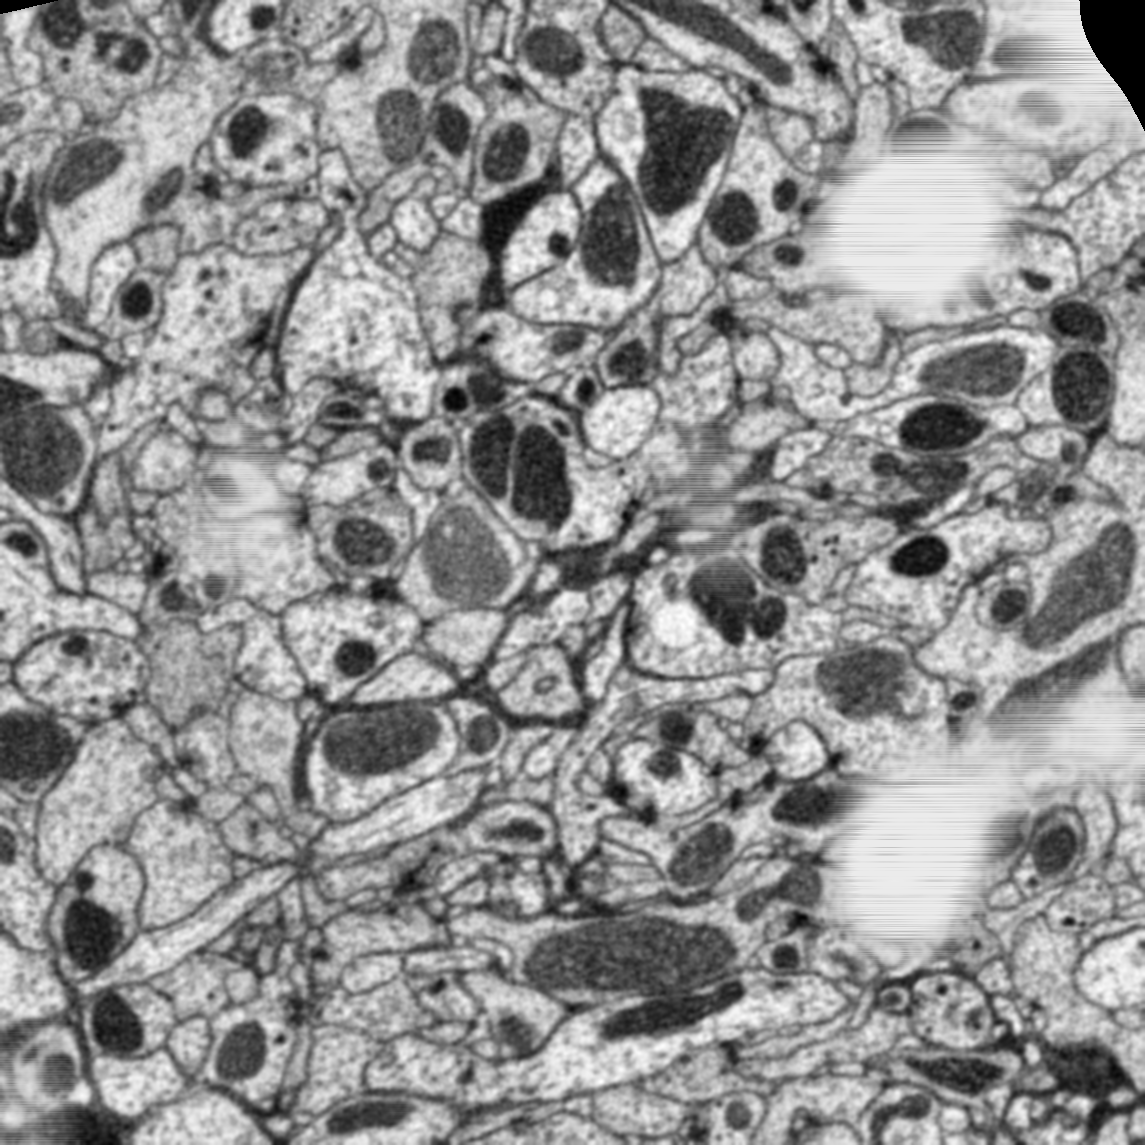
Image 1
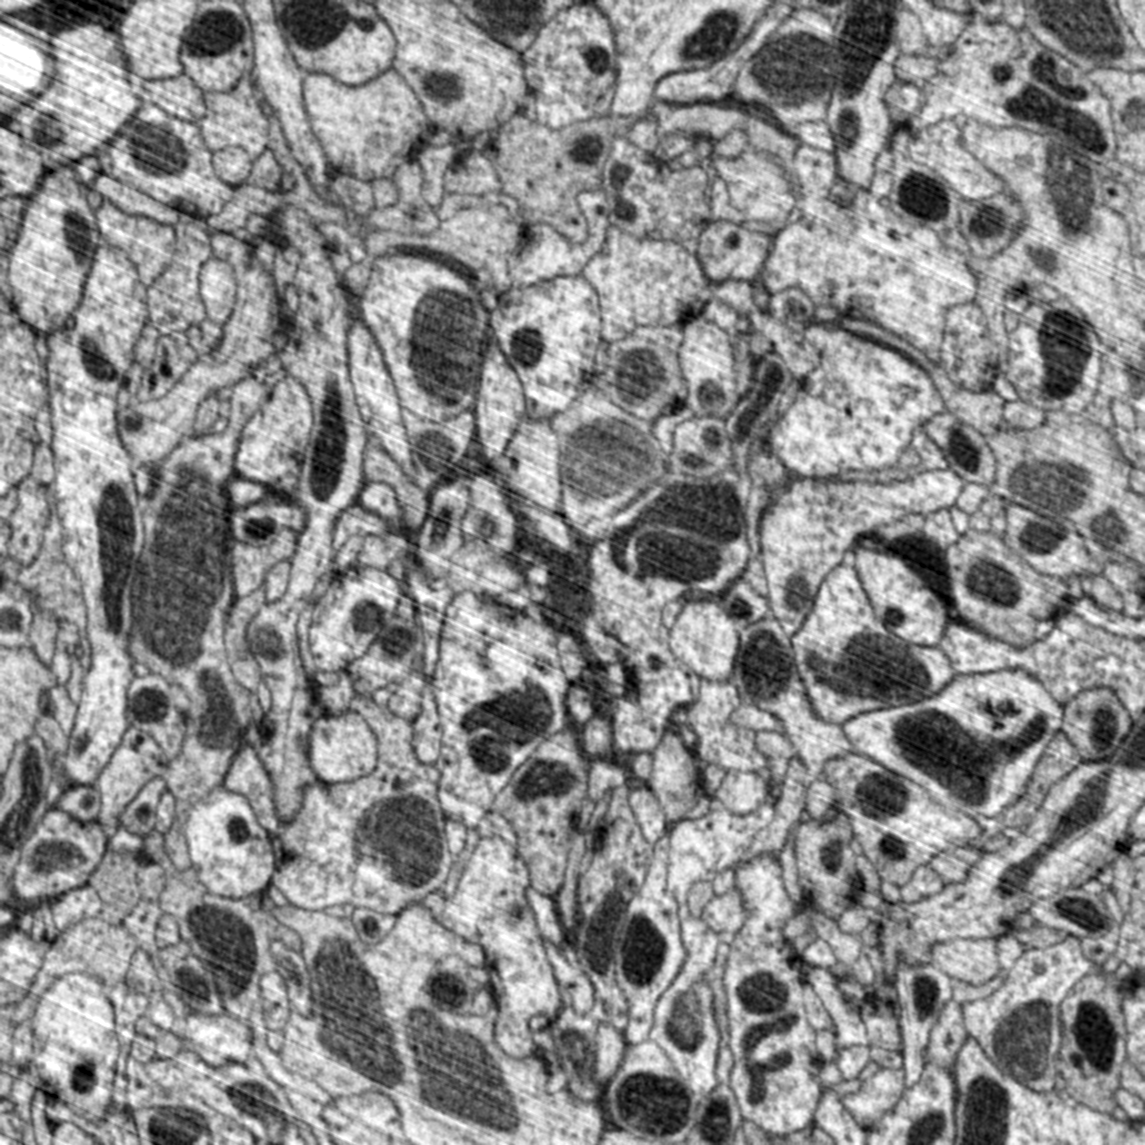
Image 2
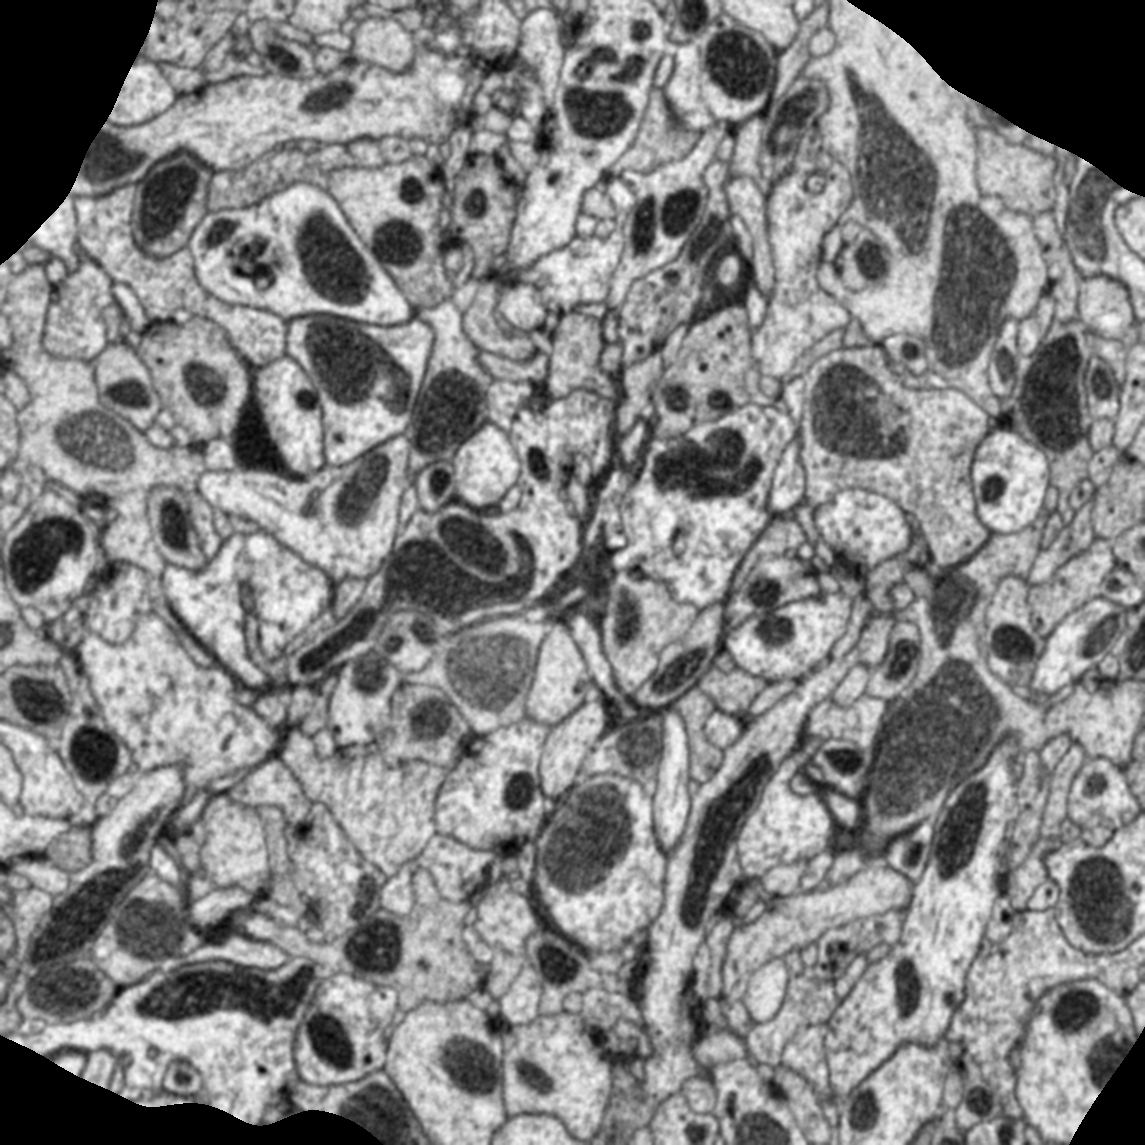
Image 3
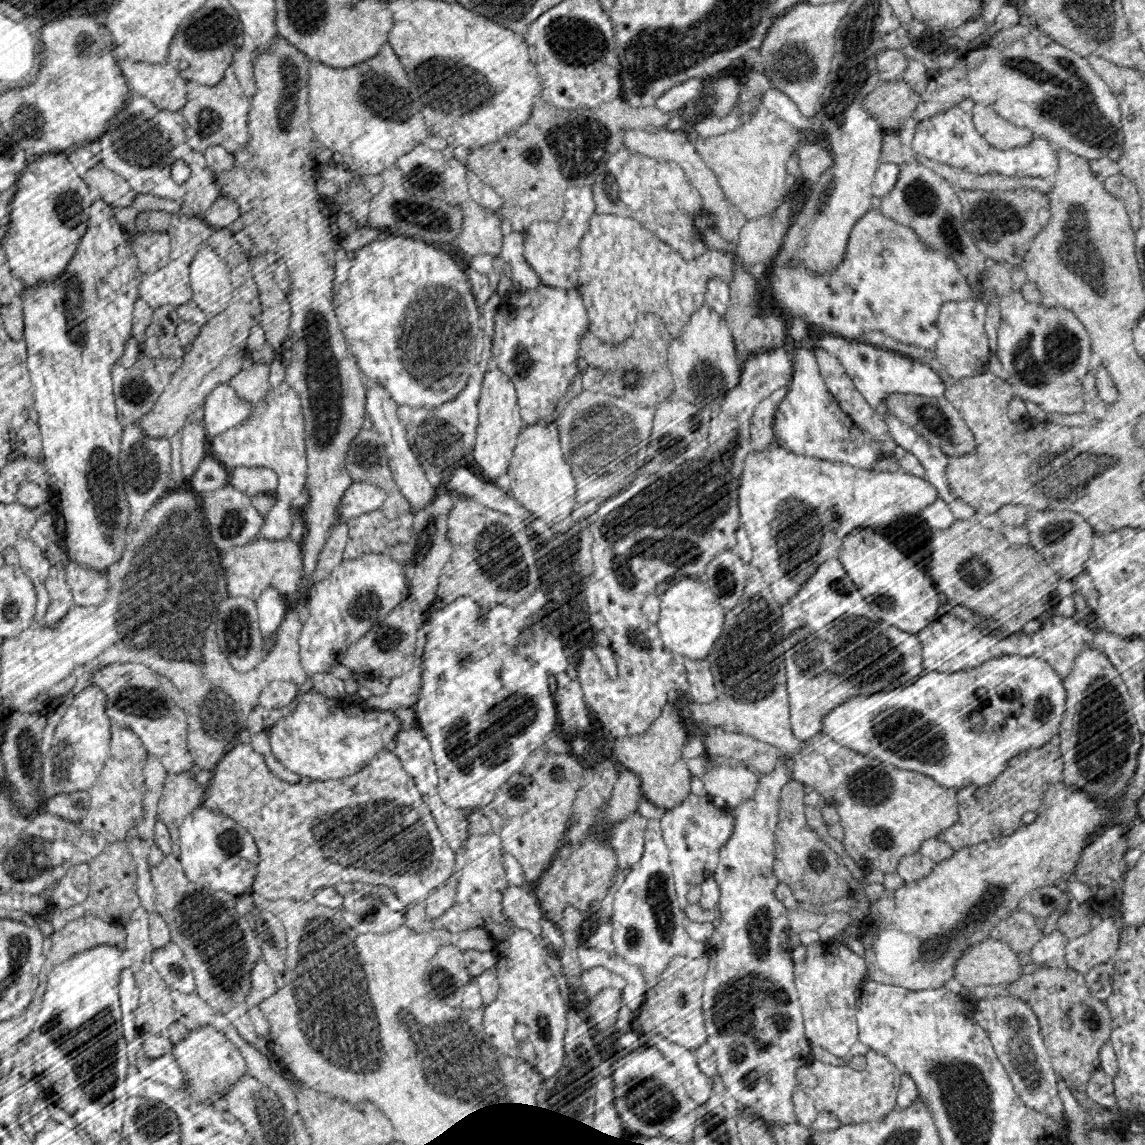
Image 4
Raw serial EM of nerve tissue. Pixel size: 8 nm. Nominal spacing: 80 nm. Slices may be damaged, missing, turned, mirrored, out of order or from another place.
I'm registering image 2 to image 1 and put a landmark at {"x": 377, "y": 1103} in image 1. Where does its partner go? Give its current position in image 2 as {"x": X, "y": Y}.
{"x": 91, "y": 276}

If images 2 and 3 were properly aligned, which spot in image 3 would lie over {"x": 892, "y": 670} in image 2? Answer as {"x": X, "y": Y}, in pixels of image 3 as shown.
{"x": 330, "y": 343}

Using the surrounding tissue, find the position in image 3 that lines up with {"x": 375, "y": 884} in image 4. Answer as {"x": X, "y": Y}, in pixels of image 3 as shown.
{"x": 888, "y": 381}

